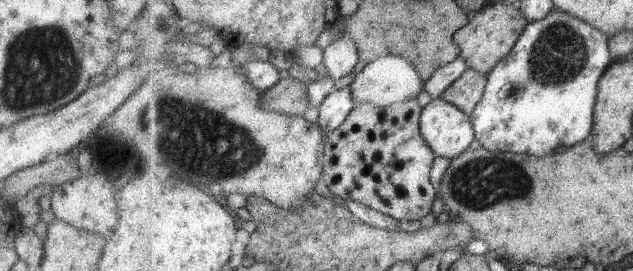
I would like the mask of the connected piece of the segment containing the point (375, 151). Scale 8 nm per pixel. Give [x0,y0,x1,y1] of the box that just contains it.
[323,99,439,220]

